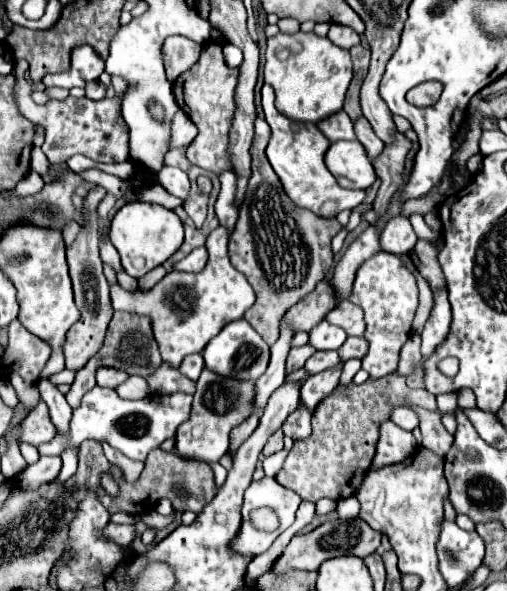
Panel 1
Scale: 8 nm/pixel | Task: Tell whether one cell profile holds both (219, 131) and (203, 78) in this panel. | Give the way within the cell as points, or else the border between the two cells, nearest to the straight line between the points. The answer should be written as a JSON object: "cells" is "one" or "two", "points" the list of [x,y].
{"cells":"one","points":[[212,124]]}

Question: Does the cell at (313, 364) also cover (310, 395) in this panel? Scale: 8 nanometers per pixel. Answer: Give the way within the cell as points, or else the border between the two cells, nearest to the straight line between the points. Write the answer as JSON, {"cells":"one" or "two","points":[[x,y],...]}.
{"cells":"two","points":[[310,376],[313,376],[313,374],[318,374],[319,372],[323,372],[323,370],[331,369],[342,364]]}

